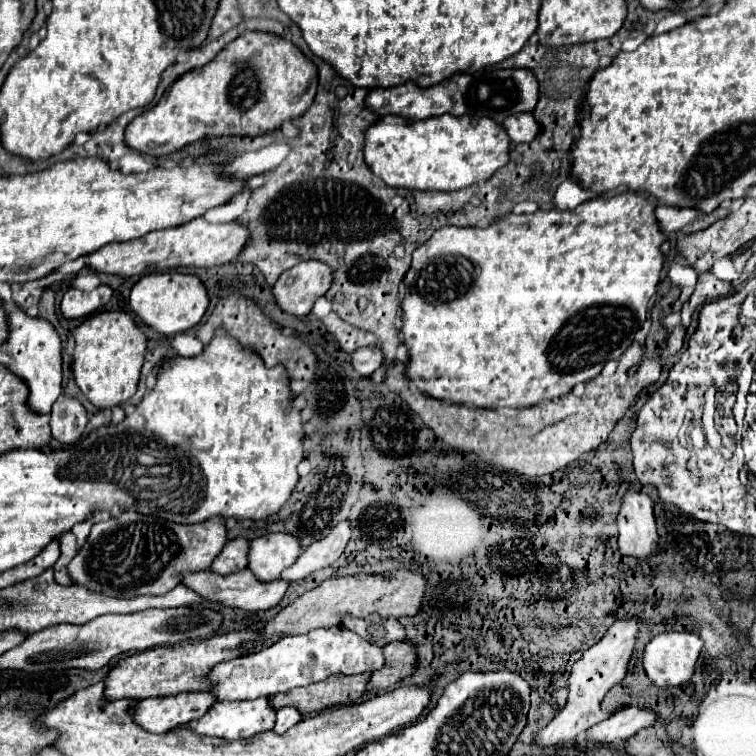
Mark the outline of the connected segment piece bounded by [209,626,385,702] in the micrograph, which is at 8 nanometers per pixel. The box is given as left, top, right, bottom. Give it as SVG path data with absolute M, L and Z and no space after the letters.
M331 626L331 628L317 628L301 636L285 636L257 654L221 662L215 666L215 670L211 670L209 678L215 682L211 690L217 694L221 702L253 700L261 696L287 692L291 688L307 686L333 674L363 674L379 670L383 666L385 666L383 648L363 640L345 626Z

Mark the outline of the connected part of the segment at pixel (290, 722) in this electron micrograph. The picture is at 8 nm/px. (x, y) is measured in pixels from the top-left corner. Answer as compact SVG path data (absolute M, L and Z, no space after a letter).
M285 706L285 708L281 708L281 710L277 710L277 722L275 722L275 732L277 734L281 734L281 732L285 732L285 730L289 730L291 726L295 726L297 722L301 722L301 712L297 710L297 708L293 708L293 706Z

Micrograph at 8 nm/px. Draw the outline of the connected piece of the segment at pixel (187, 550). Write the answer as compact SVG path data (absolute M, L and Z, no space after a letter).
M125 510L119 518L109 518L93 526L87 544L69 564L69 574L73 582L89 590L101 592L105 596L115 598L135 598L143 594L159 596L173 590L177 576L185 570L199 572L211 568L215 574L227 576L247 568L249 540L239 536L227 544L225 542L227 542L227 528L225 518L221 516L209 518L199 524L183 526L161 518L145 516L133 510Z

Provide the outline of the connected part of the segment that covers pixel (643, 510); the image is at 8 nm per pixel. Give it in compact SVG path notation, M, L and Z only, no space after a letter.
M627 490L617 516L619 550L623 556L647 558L657 548L657 528L649 494Z

